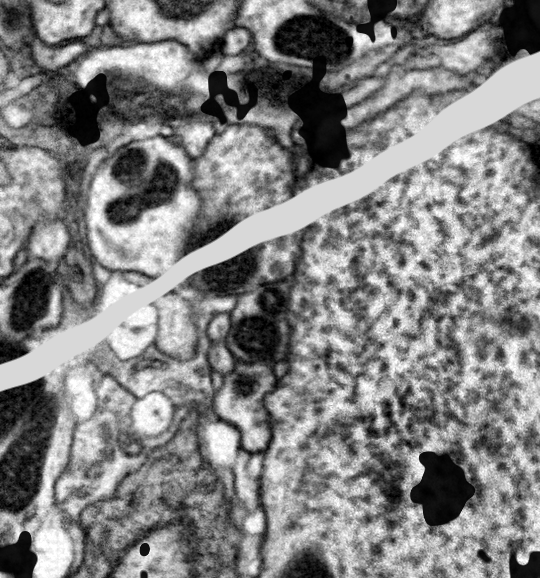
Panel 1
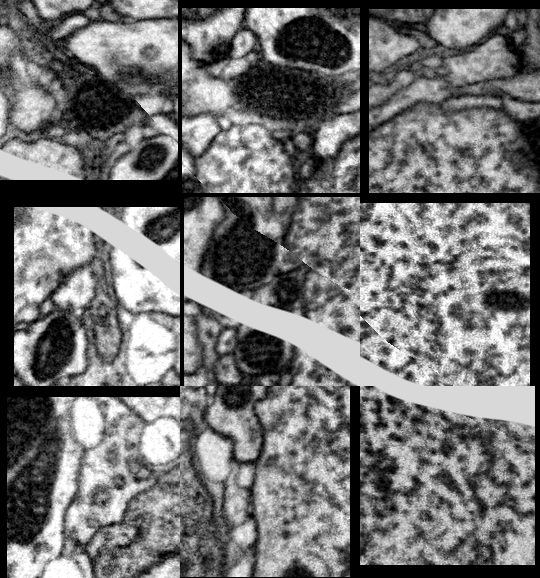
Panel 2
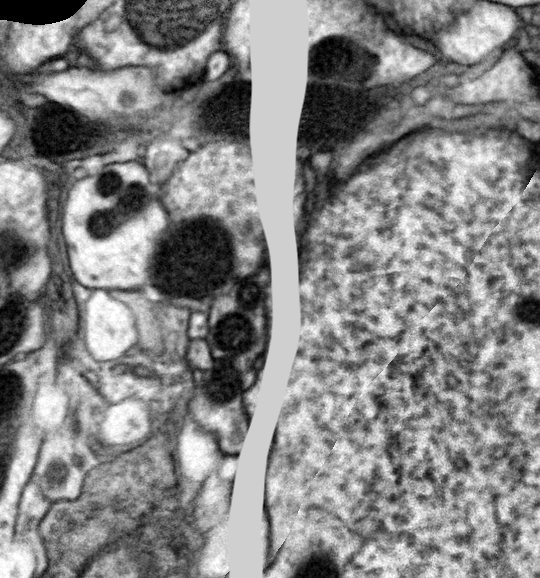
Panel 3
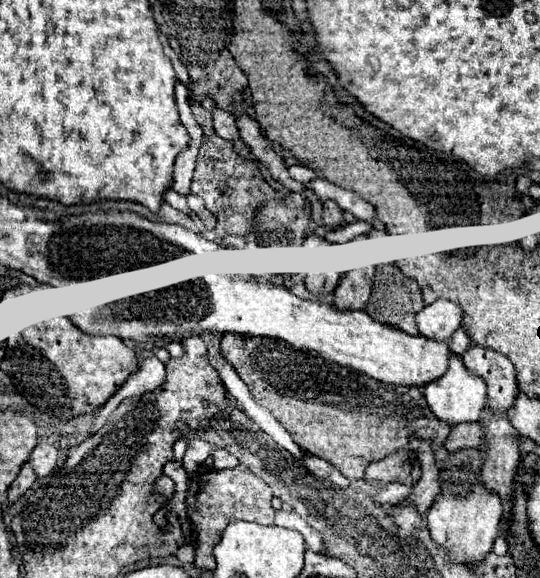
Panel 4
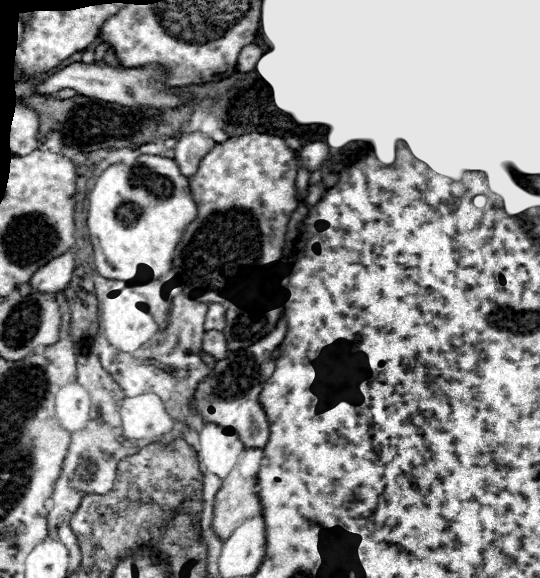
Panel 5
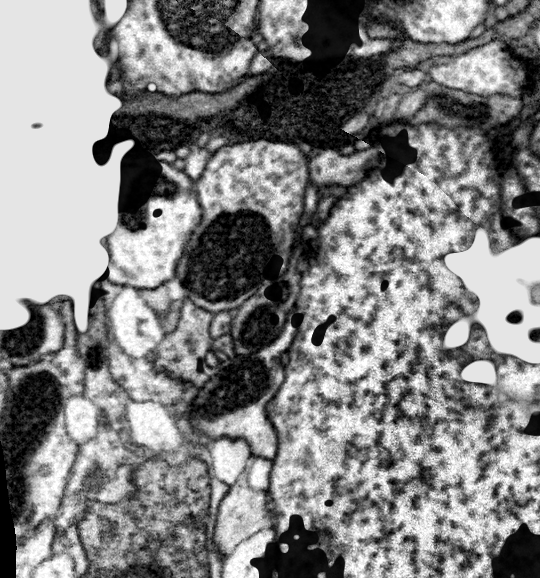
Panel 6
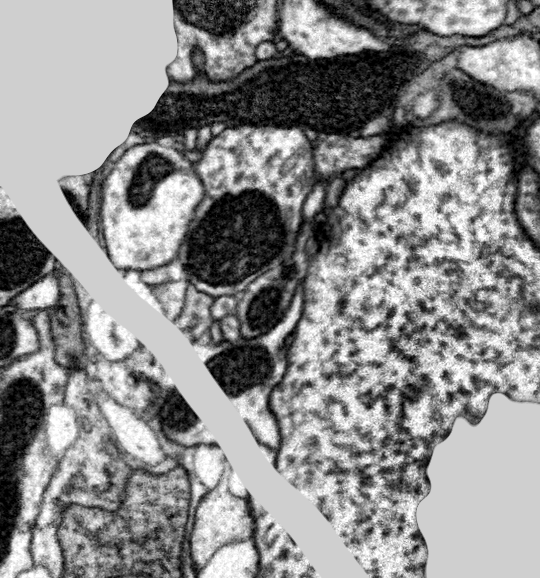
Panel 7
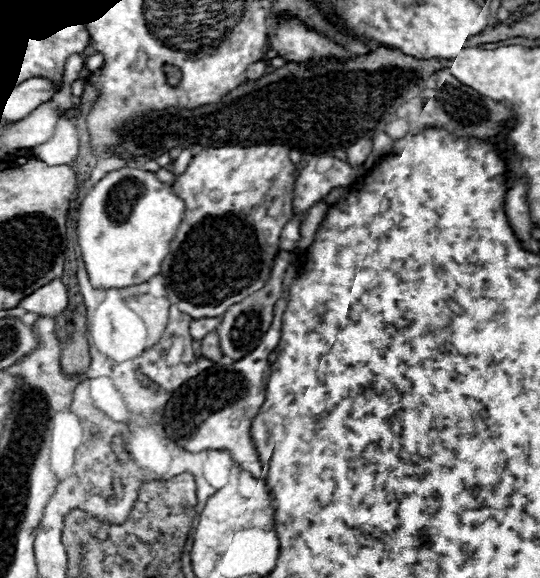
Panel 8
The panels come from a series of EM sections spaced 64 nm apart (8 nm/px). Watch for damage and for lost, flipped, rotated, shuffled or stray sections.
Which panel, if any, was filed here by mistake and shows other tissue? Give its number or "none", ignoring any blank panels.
4

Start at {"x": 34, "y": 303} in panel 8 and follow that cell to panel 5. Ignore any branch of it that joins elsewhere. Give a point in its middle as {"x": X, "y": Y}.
{"x": 54, "y": 278}

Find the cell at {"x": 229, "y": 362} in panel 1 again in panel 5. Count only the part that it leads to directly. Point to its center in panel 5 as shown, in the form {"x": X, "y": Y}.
{"x": 214, "y": 343}

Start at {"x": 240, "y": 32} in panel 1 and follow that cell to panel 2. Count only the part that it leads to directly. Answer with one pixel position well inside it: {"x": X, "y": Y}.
{"x": 245, "y": 41}

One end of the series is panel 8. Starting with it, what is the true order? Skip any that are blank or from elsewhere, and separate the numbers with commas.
8, 7, 6, 5, 3, 2, 1

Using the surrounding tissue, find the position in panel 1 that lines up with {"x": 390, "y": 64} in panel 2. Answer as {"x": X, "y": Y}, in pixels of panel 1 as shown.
{"x": 383, "y": 57}

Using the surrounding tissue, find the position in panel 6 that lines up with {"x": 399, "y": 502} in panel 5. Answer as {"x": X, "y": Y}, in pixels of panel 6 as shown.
{"x": 408, "y": 508}

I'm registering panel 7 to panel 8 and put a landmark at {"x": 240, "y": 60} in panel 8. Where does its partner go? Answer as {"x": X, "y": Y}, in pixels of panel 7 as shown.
{"x": 255, "y": 42}

